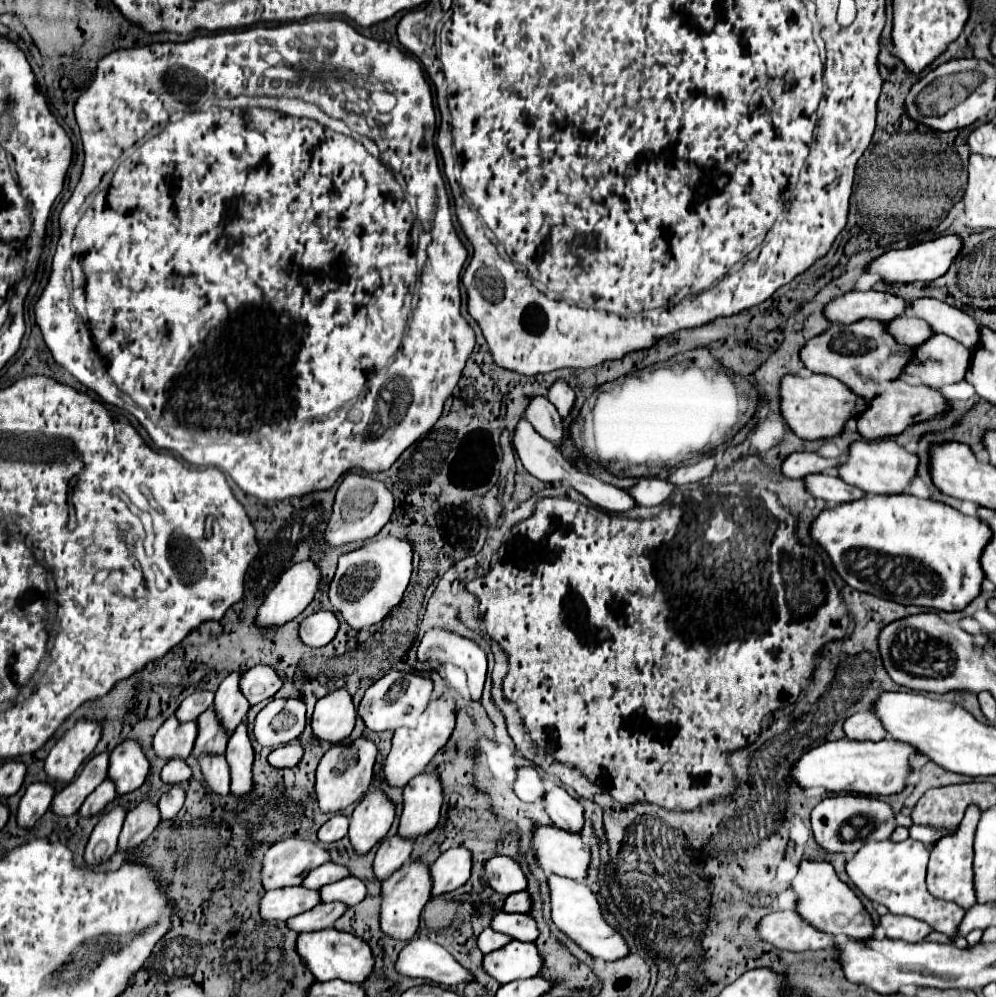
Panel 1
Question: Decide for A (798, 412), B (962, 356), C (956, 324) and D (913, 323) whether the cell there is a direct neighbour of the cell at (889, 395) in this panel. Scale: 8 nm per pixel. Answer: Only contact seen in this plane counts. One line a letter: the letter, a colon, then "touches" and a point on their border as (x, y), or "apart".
A: touches (863, 410)
B: touches (918, 384)
C: apart
D: apart

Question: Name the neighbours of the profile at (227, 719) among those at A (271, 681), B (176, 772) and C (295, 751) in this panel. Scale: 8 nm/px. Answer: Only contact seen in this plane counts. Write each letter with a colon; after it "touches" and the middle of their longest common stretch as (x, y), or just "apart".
A: touches (241, 692)
B: apart
C: apart

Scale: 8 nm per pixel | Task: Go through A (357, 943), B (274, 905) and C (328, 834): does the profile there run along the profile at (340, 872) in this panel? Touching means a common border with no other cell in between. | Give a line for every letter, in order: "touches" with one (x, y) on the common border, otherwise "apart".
A: apart
B: touches (309, 888)
C: apart

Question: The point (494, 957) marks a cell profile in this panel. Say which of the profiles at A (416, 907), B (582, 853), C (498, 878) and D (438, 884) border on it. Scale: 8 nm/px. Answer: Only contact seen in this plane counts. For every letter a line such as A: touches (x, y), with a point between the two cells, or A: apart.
A: apart
B: apart
C: apart
D: apart

